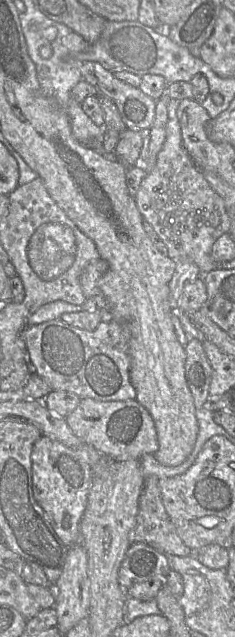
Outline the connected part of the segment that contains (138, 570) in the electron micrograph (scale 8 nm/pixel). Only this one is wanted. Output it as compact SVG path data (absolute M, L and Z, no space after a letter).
M133 543L119 569L119 584L129 589L137 583L158 576L167 576L170 563L167 556L147 543Z

